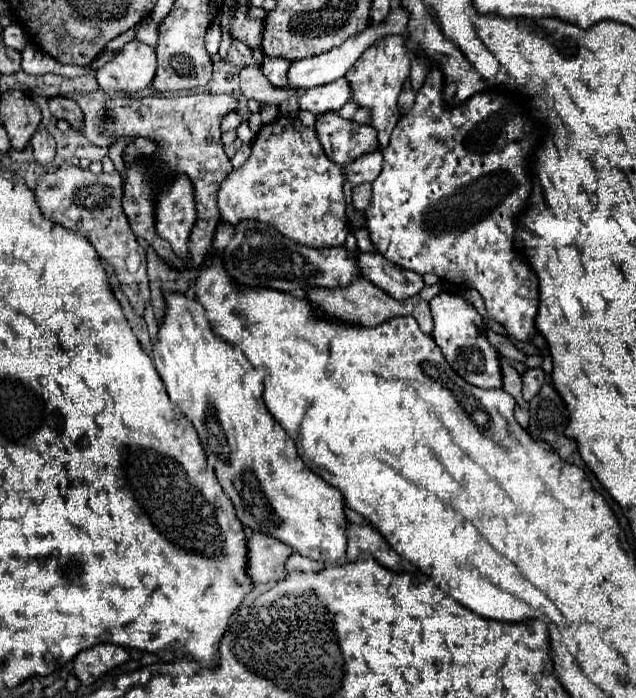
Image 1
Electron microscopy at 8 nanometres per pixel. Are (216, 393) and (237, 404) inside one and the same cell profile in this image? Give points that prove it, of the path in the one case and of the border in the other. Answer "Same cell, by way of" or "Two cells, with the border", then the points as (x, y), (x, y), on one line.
Same cell, by way of (225, 403)

